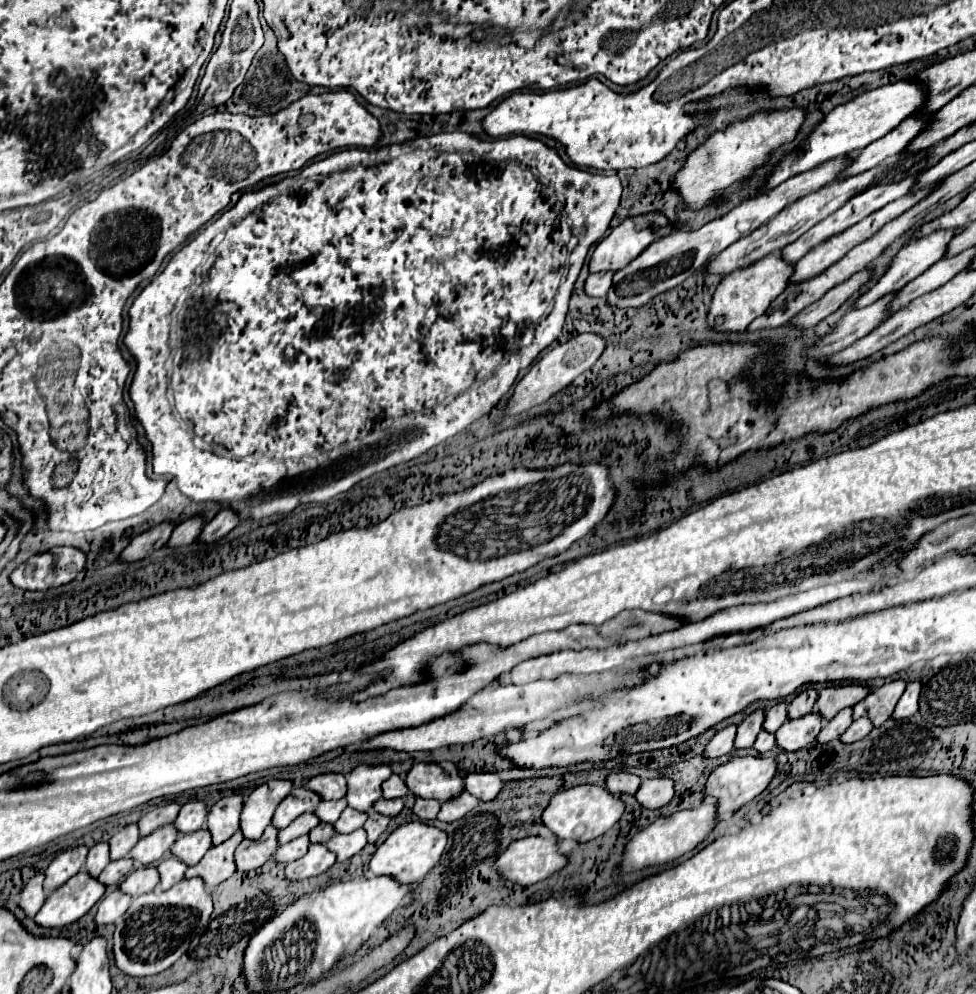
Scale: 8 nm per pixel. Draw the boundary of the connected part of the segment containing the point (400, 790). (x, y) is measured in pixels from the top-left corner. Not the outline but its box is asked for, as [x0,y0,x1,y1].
[383,775,407,799]

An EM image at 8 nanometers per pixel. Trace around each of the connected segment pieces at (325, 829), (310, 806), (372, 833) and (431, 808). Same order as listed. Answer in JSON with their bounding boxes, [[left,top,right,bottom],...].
[[309,823,335,843],[273,787,321,829],[365,811,389,843],[413,797,441,821]]

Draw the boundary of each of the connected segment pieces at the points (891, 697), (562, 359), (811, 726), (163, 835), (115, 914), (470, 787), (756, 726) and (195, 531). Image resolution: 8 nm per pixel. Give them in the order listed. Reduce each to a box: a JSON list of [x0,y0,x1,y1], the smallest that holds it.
[[853,679,907,727],[507,335,605,417],[775,711,823,751],[129,823,179,865],[95,889,131,925],[465,771,501,801],[735,709,765,749],[167,517,203,549]]

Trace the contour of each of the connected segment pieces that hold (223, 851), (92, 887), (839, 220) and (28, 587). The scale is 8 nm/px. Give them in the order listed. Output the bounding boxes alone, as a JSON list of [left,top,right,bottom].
[[185,829,243,889],[35,871,107,927],[781,177,915,265],[11,547,87,591]]

